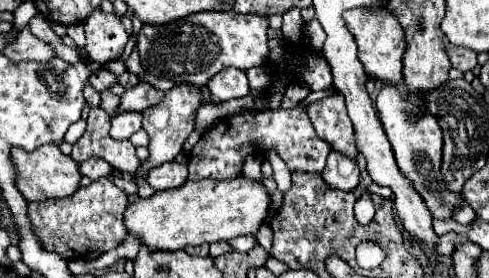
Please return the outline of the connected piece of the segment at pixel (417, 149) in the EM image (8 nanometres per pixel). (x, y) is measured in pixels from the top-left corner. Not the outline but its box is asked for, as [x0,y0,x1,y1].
[376,85,464,219]

